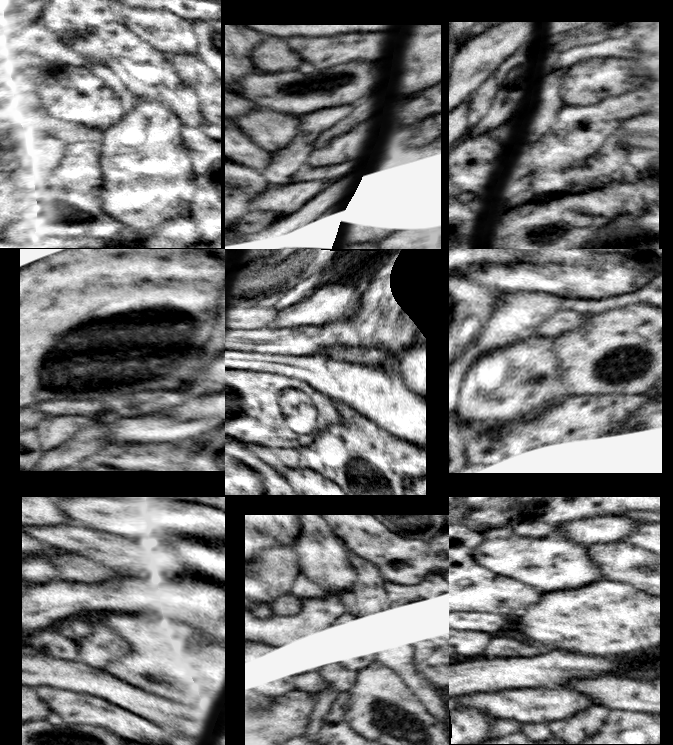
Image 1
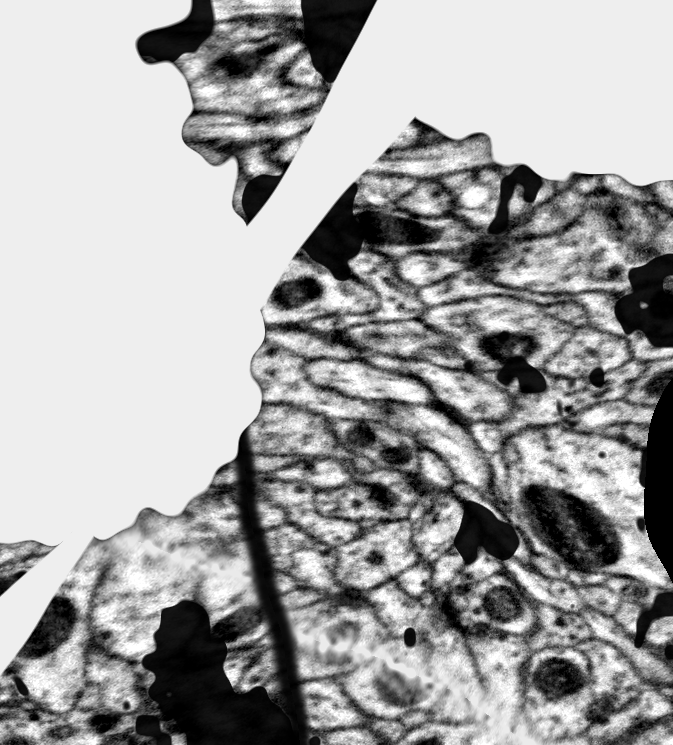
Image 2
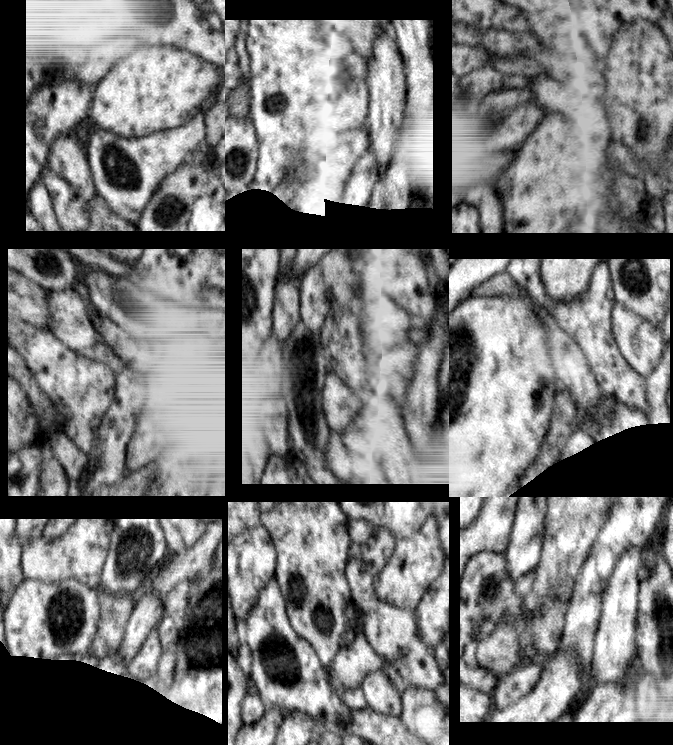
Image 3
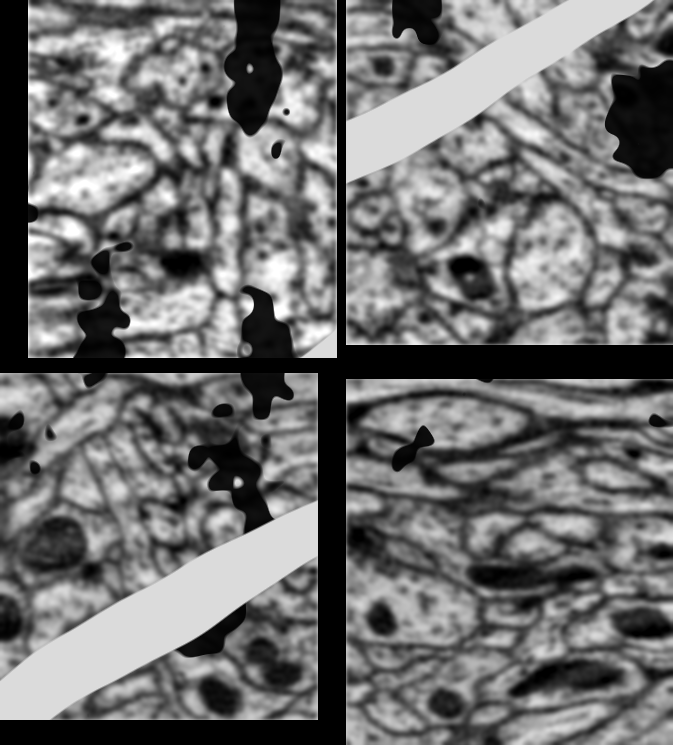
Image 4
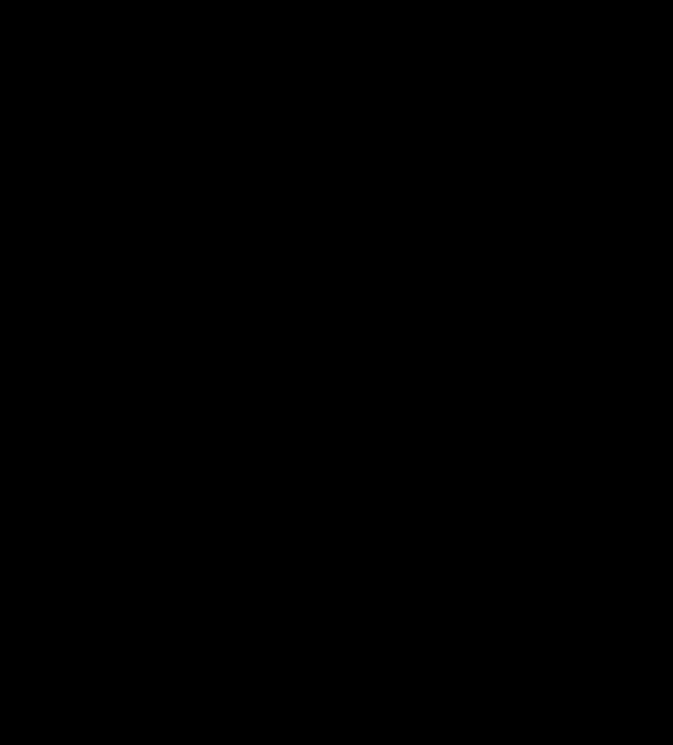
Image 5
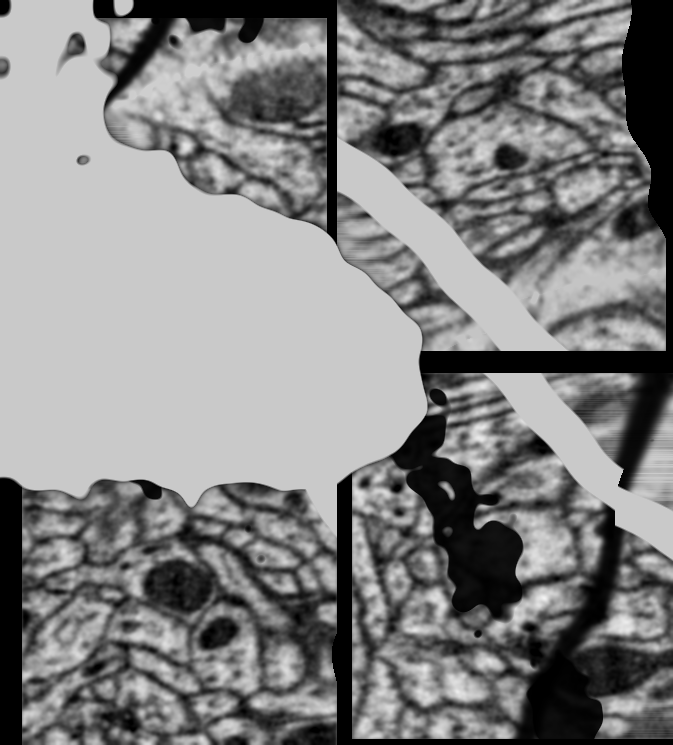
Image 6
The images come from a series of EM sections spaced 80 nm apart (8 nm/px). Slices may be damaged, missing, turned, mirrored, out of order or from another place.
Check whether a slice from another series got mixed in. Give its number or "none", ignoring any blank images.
none

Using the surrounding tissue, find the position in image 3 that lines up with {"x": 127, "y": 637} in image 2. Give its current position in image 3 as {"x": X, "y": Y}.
{"x": 128, "y": 77}

